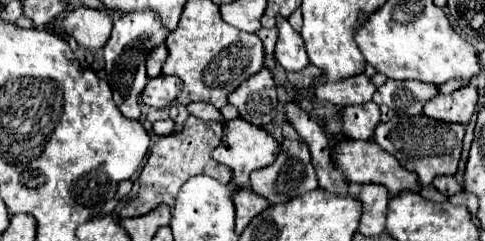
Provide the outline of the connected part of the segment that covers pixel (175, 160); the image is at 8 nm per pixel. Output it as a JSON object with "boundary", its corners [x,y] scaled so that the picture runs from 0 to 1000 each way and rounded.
{"boundary":[[[390,481],[386,506],[381,506],[381,523],[369,548],[328,573],[315,598],[311,639],[303,656],[303,680],[291,705],[282,813],[270,822],[249,863],[245,905],[282,905],[282,896],[295,896],[295,888],[320,871],[328,846],[344,846],[348,863],[357,863],[369,780],[390,739],[406,730],[406,722],[423,722],[423,730],[435,730],[435,739],[452,747],[456,763],[472,763],[476,755],[476,705],[468,689],[460,689],[460,680],[447,680],[435,656],[435,631],[447,614],[456,564],[460,564],[460,515],[456,506],[447,506],[447,498],[423,506],[414,490]]]}

